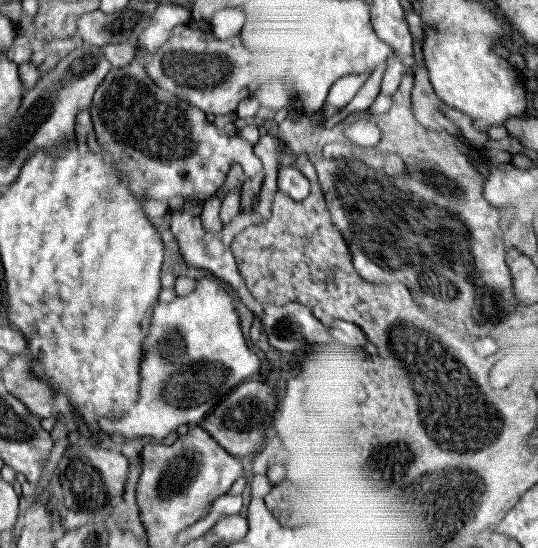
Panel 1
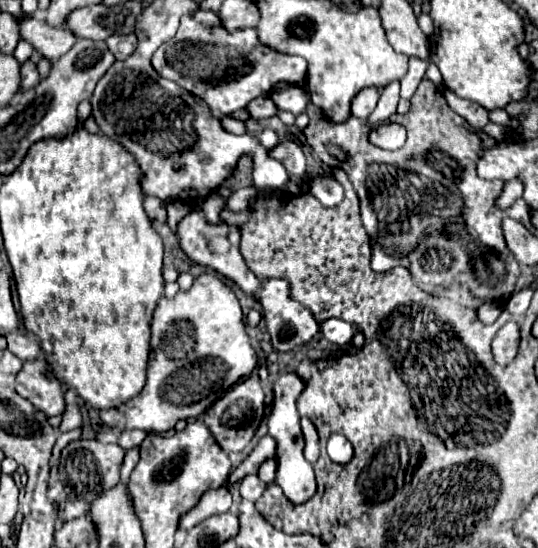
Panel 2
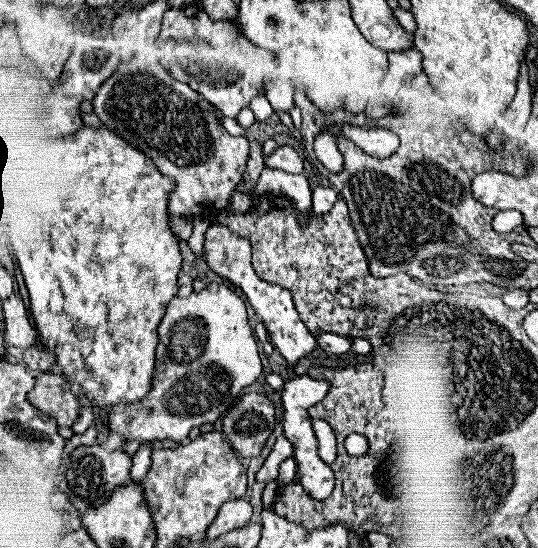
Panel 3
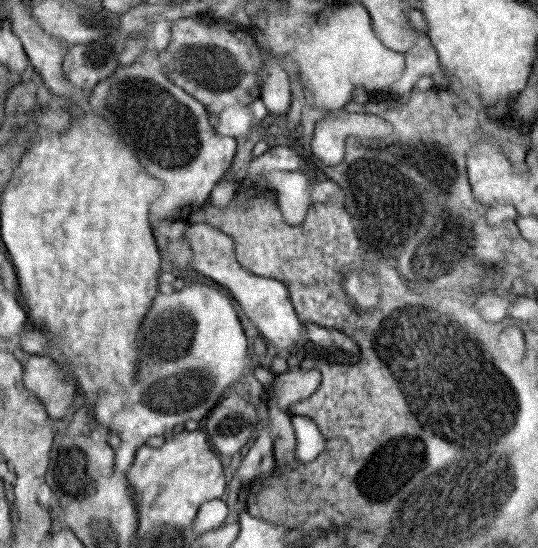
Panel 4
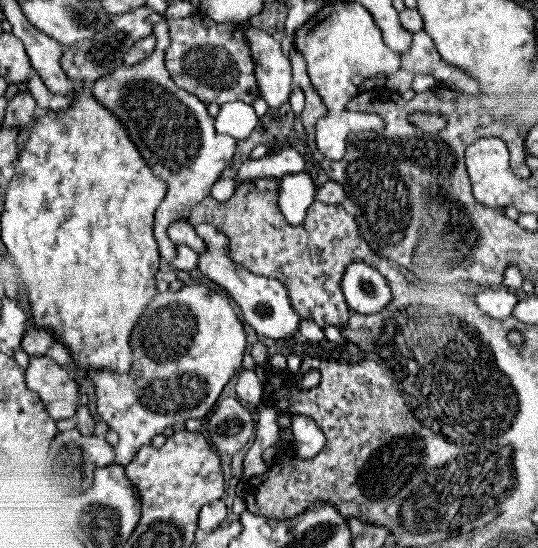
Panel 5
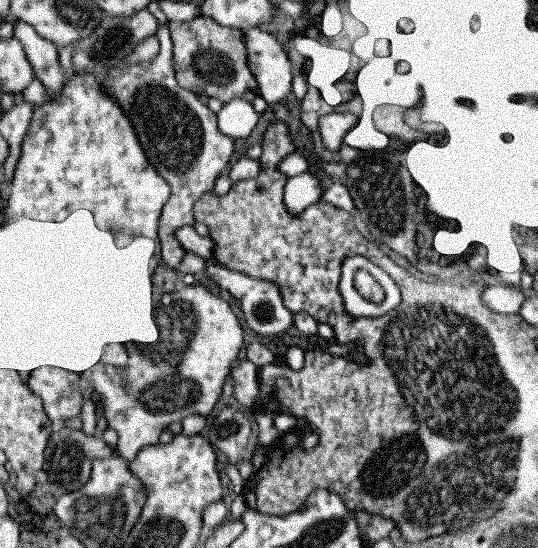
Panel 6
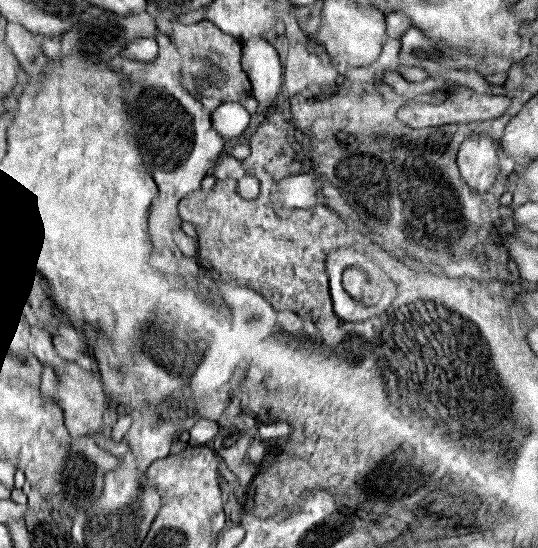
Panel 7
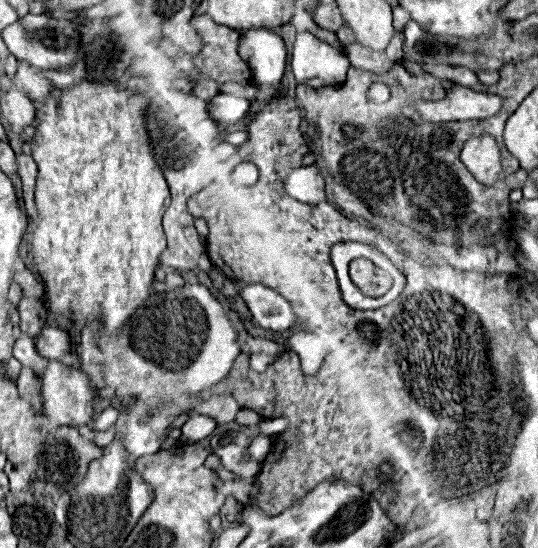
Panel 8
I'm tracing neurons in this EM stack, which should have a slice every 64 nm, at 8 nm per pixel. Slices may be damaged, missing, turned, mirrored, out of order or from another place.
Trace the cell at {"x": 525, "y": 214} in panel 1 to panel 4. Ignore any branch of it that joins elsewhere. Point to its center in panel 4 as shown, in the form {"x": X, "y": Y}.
{"x": 501, "y": 213}

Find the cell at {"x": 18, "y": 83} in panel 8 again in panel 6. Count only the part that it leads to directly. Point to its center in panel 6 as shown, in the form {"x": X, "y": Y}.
{"x": 43, "y": 57}

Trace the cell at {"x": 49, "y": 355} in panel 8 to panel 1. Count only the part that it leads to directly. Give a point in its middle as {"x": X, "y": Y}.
{"x": 9, "y": 338}

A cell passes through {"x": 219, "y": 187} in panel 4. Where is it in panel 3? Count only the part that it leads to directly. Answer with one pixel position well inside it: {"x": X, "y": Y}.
{"x": 240, "y": 202}

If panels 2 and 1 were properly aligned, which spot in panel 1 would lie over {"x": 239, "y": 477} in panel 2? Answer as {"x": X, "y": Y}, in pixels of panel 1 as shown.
{"x": 248, "y": 478}

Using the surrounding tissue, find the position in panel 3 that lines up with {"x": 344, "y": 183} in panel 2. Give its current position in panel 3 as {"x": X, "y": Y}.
{"x": 334, "y": 191}

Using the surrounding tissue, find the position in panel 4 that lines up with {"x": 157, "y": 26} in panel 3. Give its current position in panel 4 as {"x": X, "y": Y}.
{"x": 173, "y": 33}

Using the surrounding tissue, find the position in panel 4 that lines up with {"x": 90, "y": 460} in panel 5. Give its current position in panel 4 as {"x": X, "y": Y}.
{"x": 90, "y": 460}

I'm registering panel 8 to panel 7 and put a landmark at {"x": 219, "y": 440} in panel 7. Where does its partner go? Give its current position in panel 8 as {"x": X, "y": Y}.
{"x": 216, "y": 437}

